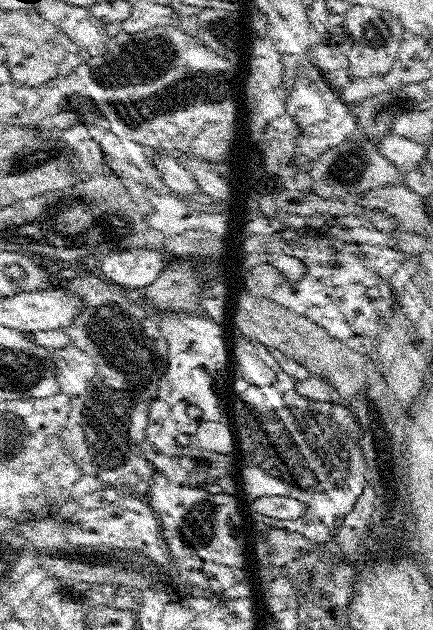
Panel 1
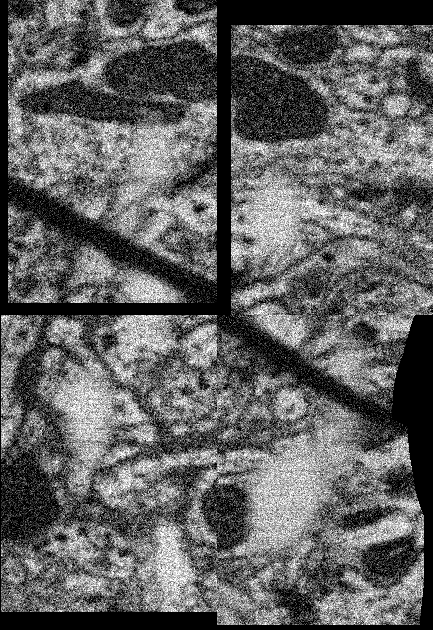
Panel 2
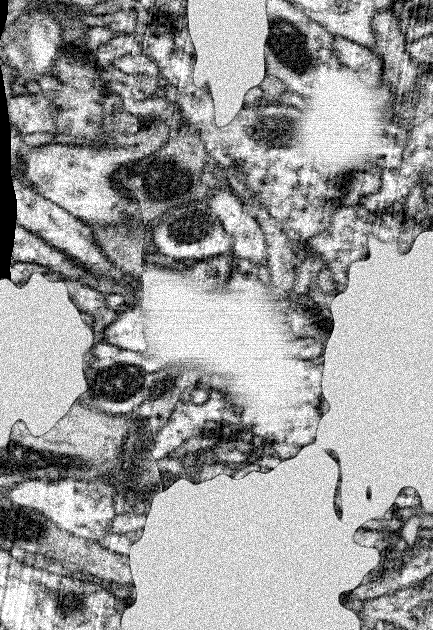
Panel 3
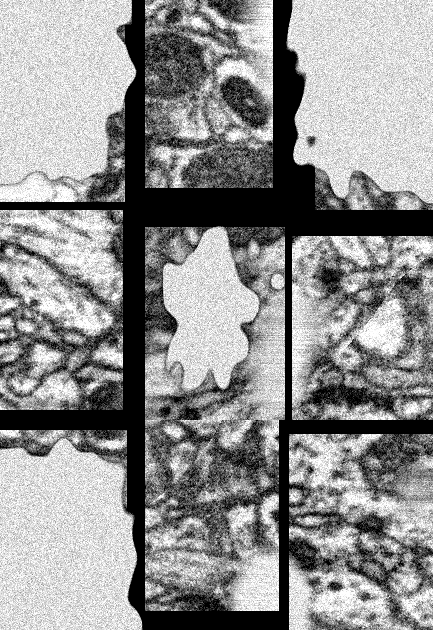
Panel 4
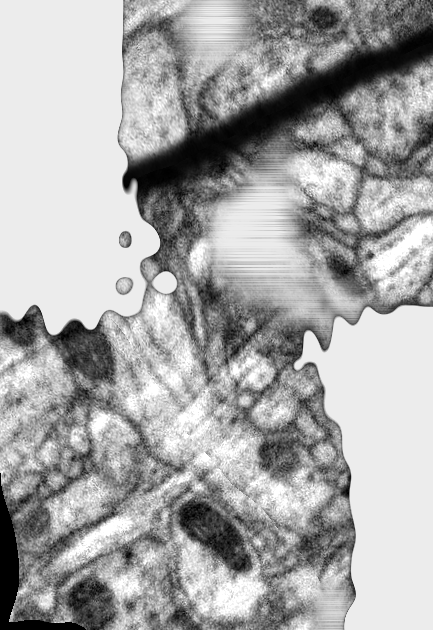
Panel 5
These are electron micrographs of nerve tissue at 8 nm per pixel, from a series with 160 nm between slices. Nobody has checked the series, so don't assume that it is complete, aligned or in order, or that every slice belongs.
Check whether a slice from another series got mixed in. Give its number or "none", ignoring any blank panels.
5

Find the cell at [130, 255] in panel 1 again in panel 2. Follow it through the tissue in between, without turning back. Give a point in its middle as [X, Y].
[269, 314]

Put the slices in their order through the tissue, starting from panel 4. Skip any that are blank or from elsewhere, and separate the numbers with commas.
4, 3, 1, 2

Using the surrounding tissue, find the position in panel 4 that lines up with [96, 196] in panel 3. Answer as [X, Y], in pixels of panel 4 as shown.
[49, 225]

